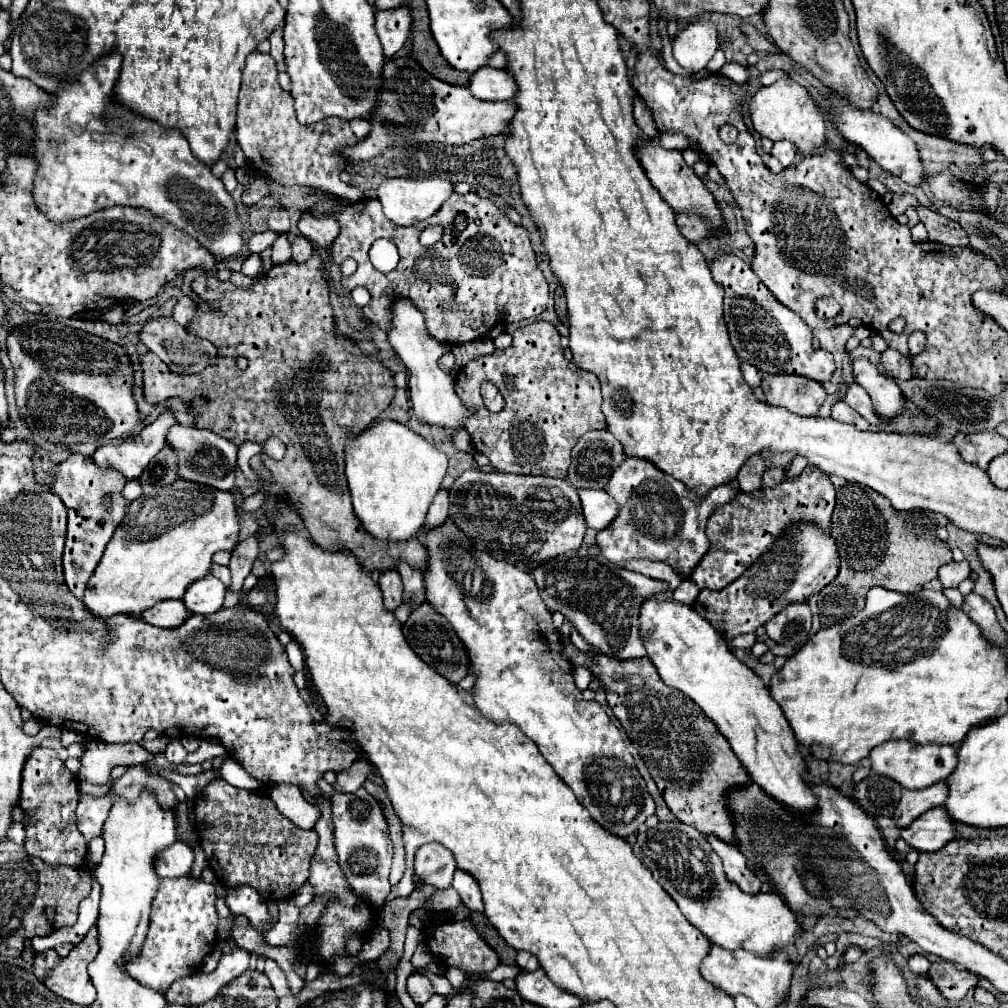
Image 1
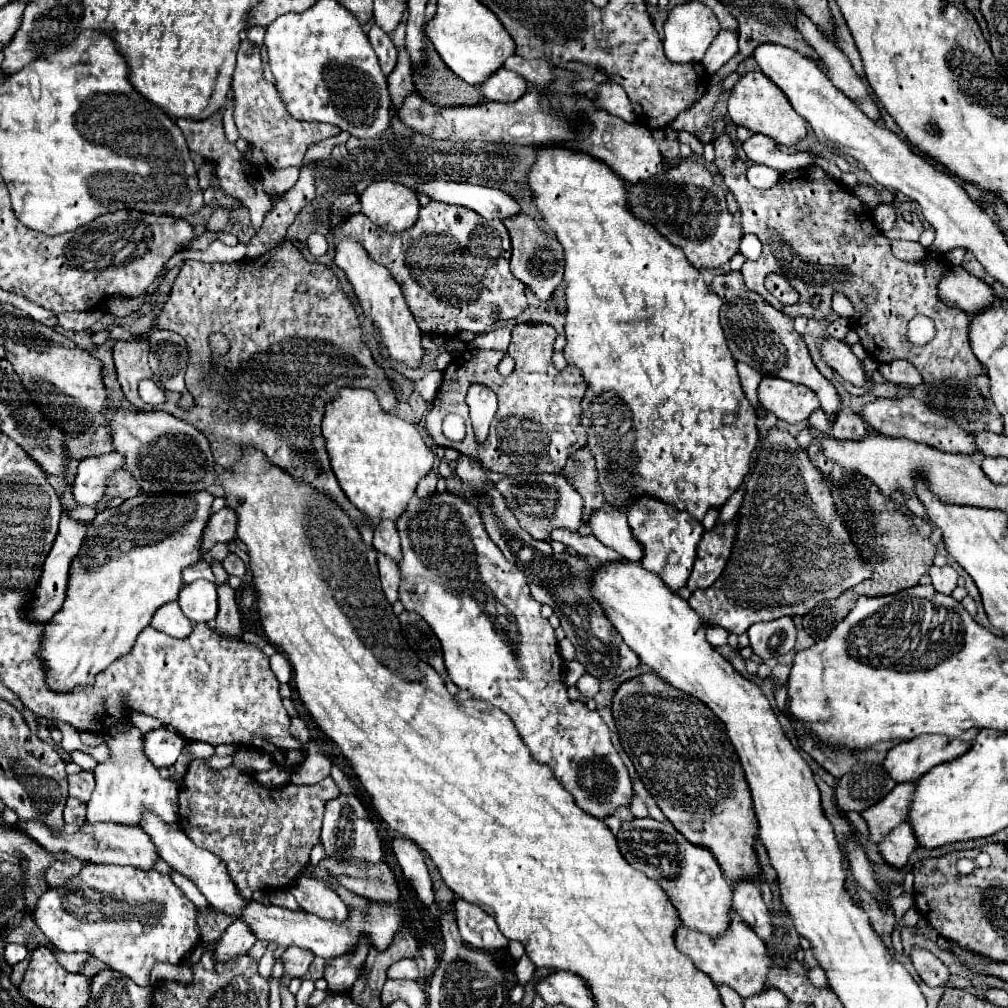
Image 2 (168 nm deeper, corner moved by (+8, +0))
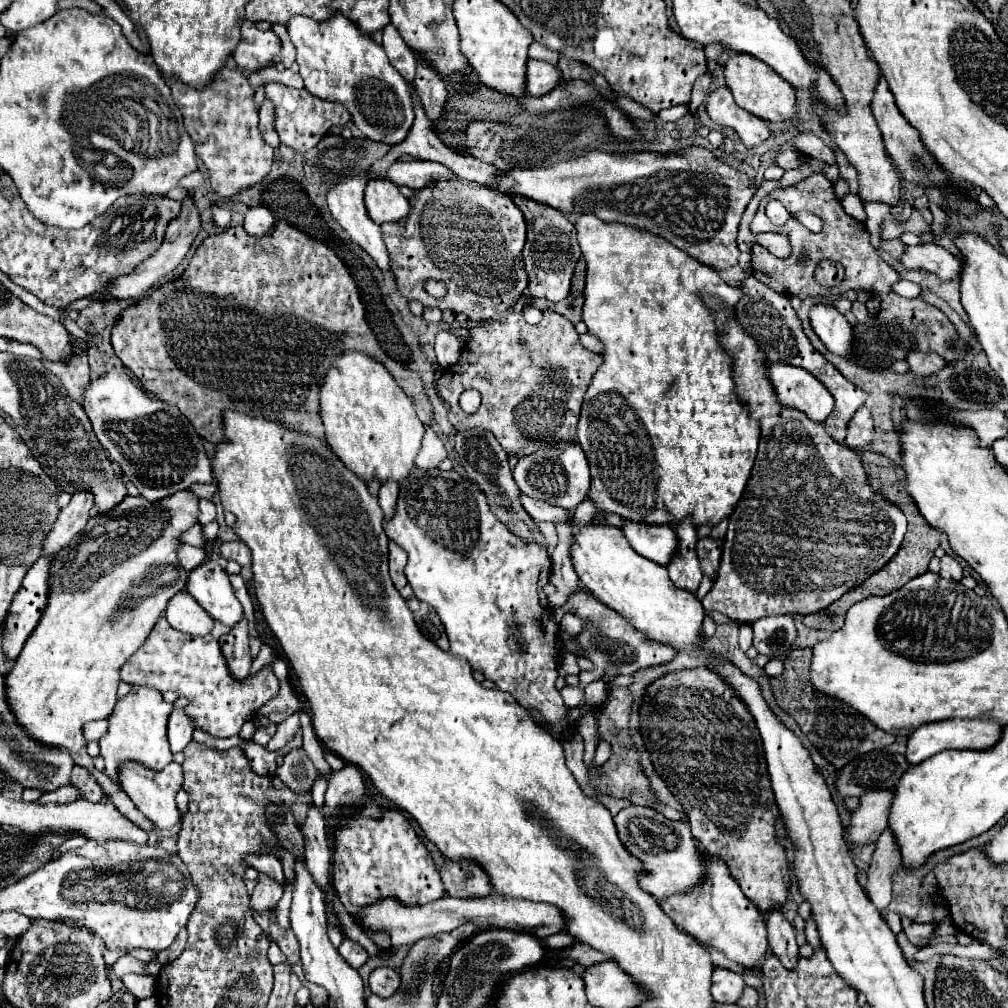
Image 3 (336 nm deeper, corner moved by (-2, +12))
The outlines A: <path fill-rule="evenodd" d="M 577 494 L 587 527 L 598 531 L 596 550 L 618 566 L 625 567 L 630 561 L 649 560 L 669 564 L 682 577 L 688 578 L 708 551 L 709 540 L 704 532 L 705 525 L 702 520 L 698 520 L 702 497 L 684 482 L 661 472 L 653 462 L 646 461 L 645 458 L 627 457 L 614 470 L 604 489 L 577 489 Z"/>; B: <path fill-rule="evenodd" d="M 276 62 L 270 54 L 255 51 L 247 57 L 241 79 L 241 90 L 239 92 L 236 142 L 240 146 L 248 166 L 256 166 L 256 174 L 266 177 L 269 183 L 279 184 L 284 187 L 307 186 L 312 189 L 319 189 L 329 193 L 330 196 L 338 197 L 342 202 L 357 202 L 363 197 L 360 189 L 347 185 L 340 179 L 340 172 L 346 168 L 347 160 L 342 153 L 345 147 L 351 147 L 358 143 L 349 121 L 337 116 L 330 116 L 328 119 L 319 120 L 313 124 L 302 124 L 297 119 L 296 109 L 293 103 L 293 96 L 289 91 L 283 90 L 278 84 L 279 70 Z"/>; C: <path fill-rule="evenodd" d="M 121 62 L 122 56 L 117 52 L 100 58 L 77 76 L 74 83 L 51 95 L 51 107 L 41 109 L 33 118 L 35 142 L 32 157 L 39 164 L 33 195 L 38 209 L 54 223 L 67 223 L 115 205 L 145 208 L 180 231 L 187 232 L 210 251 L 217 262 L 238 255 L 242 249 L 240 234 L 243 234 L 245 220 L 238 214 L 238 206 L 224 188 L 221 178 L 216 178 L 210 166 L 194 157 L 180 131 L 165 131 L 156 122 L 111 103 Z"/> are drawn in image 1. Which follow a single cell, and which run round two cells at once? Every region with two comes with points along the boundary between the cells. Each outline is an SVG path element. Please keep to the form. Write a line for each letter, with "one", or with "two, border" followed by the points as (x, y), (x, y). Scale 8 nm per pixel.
A: two, border (603, 490), (615, 502), (618, 511), (615, 518), (598, 531)
B: one
C: one

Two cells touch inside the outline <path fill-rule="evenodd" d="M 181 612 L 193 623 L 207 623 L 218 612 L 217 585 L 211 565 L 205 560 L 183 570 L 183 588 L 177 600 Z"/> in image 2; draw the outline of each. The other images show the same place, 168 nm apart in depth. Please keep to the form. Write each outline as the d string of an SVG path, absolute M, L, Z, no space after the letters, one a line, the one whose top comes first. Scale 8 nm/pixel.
M203 559L199 560L199 563L192 564L192 567L184 568L183 570L183 585L200 579L209 580L209 582L215 582L211 565Z
M200 579L183 585L177 604L193 623L207 623L216 619L219 608L216 583Z

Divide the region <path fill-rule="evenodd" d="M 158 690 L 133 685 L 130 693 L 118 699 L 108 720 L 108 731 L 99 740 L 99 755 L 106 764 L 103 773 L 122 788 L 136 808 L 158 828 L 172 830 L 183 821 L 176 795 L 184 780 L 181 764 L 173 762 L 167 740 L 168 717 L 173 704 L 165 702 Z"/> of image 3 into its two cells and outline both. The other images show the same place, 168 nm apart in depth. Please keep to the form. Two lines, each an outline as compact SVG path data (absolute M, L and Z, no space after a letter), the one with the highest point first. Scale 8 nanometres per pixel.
M133 685L130 693L121 700L118 699L108 720L108 731L99 740L99 755L106 764L103 773L121 787L121 767L138 764L153 771L162 771L167 764L173 761L169 740L167 740L168 717L172 712L173 704L165 702L163 694L158 690Z
M170 762L162 771L153 771L138 764L129 763L121 767L121 788L130 797L136 808L158 828L172 830L183 821L183 814L178 810L176 795L182 789L184 780L181 764Z

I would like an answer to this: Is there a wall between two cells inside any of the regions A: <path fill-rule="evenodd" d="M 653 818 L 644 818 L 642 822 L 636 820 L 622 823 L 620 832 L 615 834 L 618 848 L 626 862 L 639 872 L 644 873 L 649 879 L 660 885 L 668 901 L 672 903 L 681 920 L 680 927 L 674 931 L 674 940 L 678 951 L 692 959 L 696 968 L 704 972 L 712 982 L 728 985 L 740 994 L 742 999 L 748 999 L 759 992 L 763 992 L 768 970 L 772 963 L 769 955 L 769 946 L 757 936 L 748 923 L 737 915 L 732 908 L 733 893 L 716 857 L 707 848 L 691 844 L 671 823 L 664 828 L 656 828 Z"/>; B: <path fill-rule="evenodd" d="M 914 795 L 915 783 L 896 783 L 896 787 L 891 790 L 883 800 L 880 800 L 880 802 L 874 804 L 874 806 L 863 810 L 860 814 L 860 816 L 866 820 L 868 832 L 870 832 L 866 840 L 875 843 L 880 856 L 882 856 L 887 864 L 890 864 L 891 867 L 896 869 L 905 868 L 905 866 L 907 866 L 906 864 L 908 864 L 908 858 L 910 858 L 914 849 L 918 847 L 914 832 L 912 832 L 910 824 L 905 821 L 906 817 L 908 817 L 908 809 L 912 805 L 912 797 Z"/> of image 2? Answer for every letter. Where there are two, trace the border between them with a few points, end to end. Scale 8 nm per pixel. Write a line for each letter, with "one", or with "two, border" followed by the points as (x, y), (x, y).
A: two, border (732, 908), (727, 914), (727, 927), (722, 934), (709, 935), (704, 931), (681, 925)
B: two, border (904, 821), (898, 823), (877, 845)

